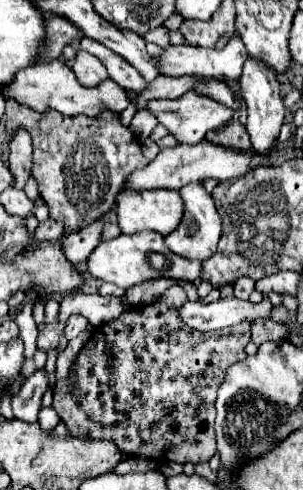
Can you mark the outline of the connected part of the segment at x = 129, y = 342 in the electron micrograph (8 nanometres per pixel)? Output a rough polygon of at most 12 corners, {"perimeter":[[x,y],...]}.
{"perimeter":[[184,288],[98,326],[58,380],[72,436],[206,462],[250,322],[186,328]]}

